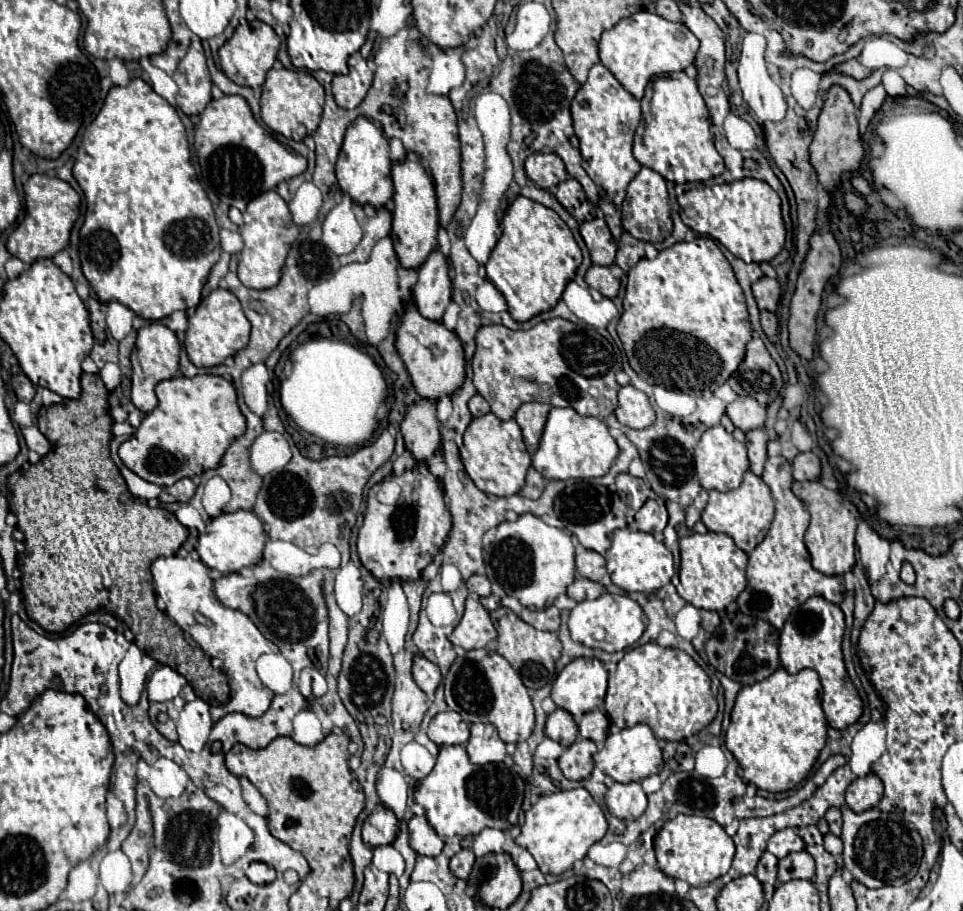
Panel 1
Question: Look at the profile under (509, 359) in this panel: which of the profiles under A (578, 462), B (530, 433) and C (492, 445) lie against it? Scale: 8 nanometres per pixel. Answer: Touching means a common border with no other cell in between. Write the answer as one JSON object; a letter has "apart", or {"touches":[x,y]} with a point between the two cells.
{"A":{"touches":[578,412]},"B":{"touches":[532,401]},"C":{"touches":[500,418]}}

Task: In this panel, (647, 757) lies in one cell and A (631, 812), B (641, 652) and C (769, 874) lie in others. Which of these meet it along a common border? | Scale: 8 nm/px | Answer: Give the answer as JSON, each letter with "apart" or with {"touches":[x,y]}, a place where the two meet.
{"A":{"touches":[627,782]},"B":{"touches":[647,726]},"C":"apart"}

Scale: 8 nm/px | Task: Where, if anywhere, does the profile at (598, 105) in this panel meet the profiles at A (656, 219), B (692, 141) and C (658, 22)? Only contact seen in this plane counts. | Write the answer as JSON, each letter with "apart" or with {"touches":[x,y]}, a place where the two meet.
{"A":{"touches":[629,184]},"B":{"touches":[634,136]},"C":{"touches":[619,81]}}

